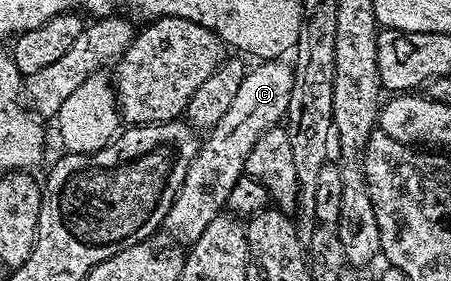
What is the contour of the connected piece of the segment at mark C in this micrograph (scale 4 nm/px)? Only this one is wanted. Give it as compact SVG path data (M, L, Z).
M262 61L254 66L258 67L251 66L240 81L240 89L236 89L236 97L228 113L224 113L224 117L220 117L217 125L210 128L201 140L198 155L188 169L188 177L184 177L184 185L180 185L176 201L172 201L172 209L168 209L164 231L174 238L171 240L175 244L195 243L200 233L208 229L208 221L225 208L232 185L243 178L244 161L248 153L252 153L252 145L256 145L264 132L285 120L294 80L291 64L286 61Z

